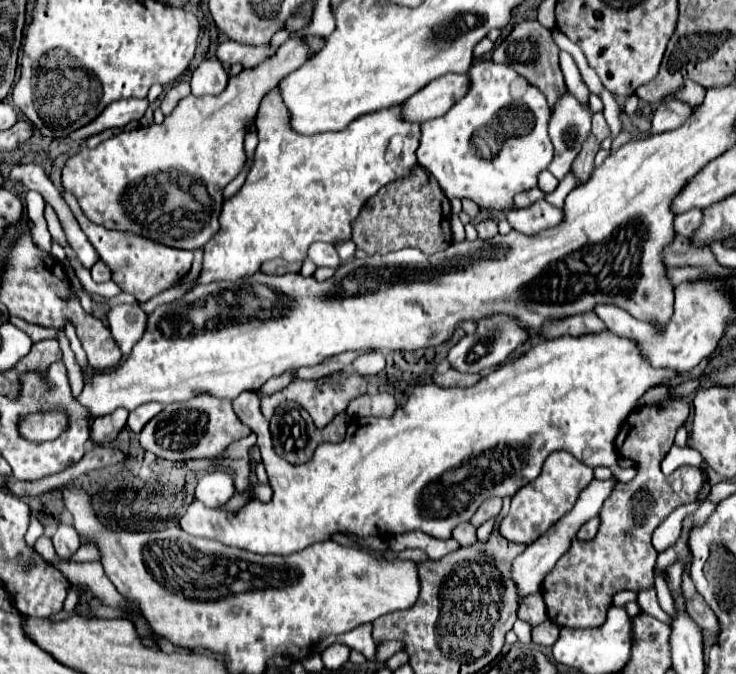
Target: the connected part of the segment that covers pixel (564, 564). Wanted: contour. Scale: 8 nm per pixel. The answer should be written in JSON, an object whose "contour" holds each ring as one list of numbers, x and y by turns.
{"contour":[[669,400,663,402,659,408,653,406,645,406,639,410,633,410,627,420,621,426,621,432,615,440,617,452,623,456,629,456,637,462,637,476,627,482,627,484,617,484,617,488,611,492,611,496,605,500,605,506,601,508,601,528,597,532,597,536,593,540,579,540,575,538,575,544,571,544,571,548,567,550,565,556,559,558,559,562,555,564,555,568,545,576,543,586,541,586,541,594,547,606,547,614,549,620,565,626,565,628,595,628,595,626,603,626,605,616,609,606,613,606,613,596,621,590,647,590,653,586,653,566,657,560,657,550,651,544,651,534,653,530,681,504,693,502,697,500,703,484,705,484,705,476,701,472,701,468,697,466,681,466,677,468,671,476,665,476,659,468,659,462,663,460,663,456,669,452,669,448,673,446,673,438,677,432,677,426,685,424,689,416,689,404,685,400]]}

